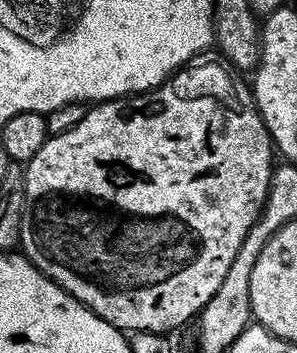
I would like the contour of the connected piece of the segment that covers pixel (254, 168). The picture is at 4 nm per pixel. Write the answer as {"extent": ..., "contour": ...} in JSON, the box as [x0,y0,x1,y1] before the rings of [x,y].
{"extent":[19,61,274,334],"contour":[[[208,61],[205,65],[189,64],[187,67],[181,68],[172,74],[163,85],[157,89],[147,93],[137,93],[130,97],[118,97],[115,101],[101,101],[93,104],[88,110],[86,119],[82,119],[82,123],[78,123],[75,127],[70,127],[70,131],[62,131],[61,133],[49,136],[48,142],[41,147],[34,155],[32,161],[27,162],[24,170],[24,178],[26,179],[26,207],[24,208],[24,224],[20,231],[19,248],[25,257],[34,263],[34,267],[38,267],[44,272],[54,283],[58,283],[58,287],[62,287],[74,299],[78,299],[78,303],[82,303],[90,311],[94,311],[94,315],[98,315],[102,319],[106,319],[106,323],[110,323],[116,329],[121,331],[131,331],[132,333],[163,333],[171,334],[171,329],[176,329],[179,325],[184,325],[188,320],[195,318],[203,309],[206,303],[210,303],[212,296],[218,291],[218,287],[222,287],[222,279],[226,279],[226,271],[230,271],[230,263],[234,263],[234,255],[238,255],[238,247],[242,247],[242,239],[246,239],[246,235],[250,231],[250,227],[254,227],[254,223],[260,218],[261,211],[264,210],[264,204],[268,198],[268,188],[272,182],[274,172],[274,146],[272,136],[268,134],[268,128],[264,126],[264,121],[260,118],[260,113],[256,110],[256,103],[252,99],[252,90],[247,84],[243,85],[237,74],[231,68],[225,67],[223,64],[215,65],[214,62]]]}

